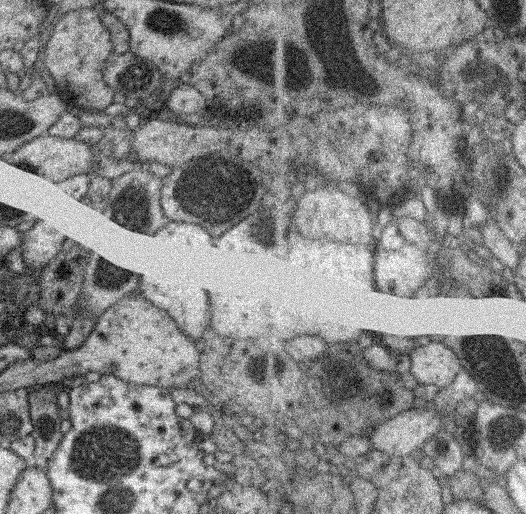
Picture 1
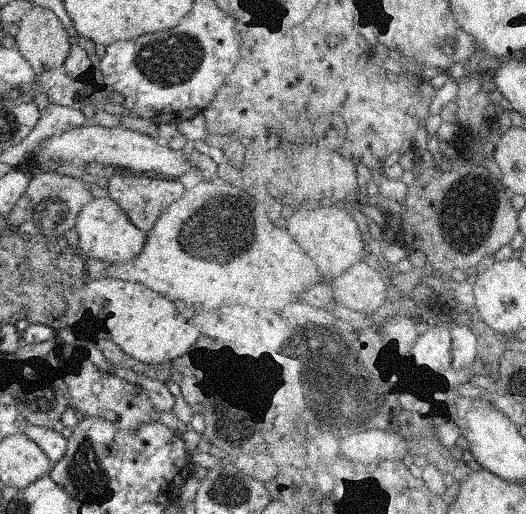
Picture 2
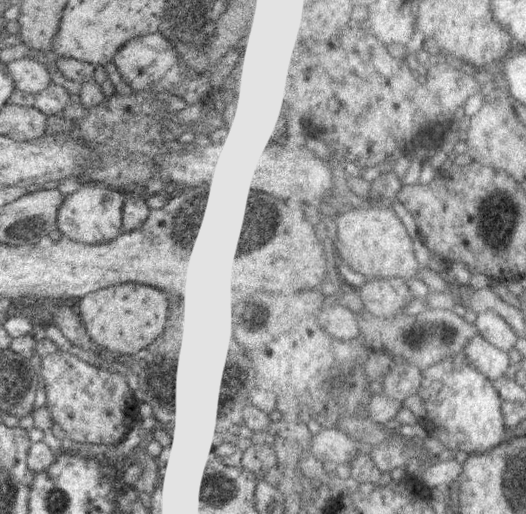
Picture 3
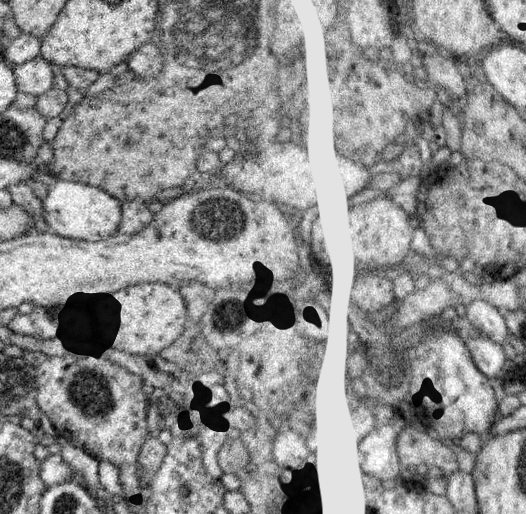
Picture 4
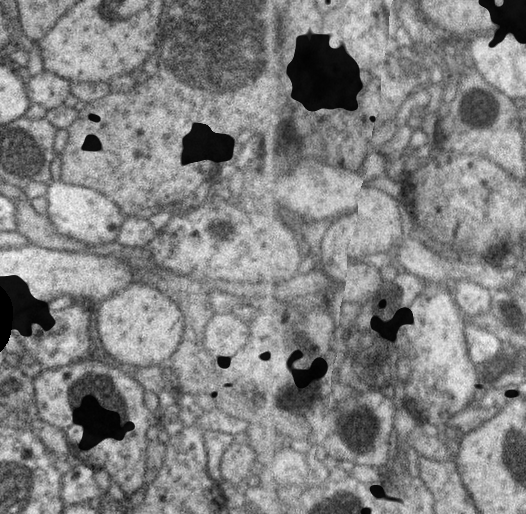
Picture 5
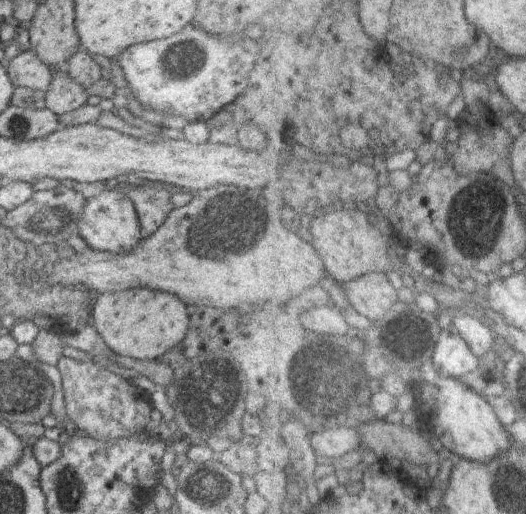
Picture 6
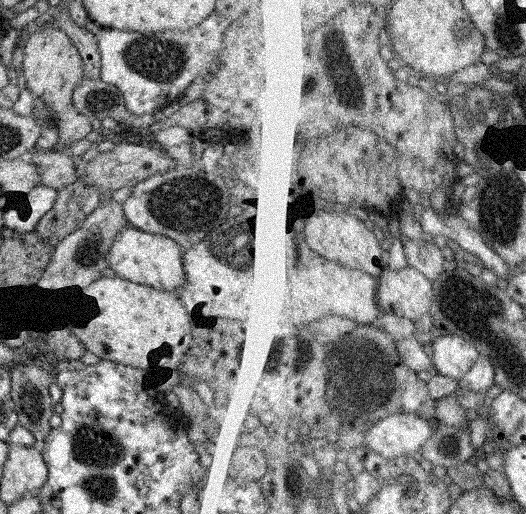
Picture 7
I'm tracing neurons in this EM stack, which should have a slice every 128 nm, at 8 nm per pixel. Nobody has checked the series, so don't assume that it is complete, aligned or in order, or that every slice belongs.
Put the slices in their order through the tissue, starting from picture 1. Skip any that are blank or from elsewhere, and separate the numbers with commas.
1, 7, 2, 6, 3, 4, 5

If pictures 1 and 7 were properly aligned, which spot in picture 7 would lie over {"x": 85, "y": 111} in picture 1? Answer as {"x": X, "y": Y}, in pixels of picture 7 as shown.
{"x": 64, "y": 130}

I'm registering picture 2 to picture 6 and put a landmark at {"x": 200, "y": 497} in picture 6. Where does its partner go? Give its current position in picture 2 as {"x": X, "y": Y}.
{"x": 213, "y": 501}

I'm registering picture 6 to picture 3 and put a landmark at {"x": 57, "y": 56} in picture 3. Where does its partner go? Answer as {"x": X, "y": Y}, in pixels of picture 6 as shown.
{"x": 69, "y": 58}

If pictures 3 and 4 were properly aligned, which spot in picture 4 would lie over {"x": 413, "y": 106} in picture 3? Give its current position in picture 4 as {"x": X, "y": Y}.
{"x": 405, "y": 102}

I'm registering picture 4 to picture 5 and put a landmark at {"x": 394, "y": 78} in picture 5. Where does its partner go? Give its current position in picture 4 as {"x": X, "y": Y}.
{"x": 401, "y": 90}

